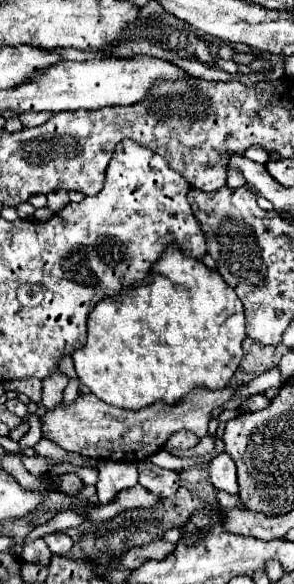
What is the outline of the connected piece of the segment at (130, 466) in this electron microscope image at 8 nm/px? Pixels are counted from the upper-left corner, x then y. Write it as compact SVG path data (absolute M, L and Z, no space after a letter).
M103 461L101 463L101 481L97 483L97 495L101 501L111 501L115 493L137 483L135 463L125 461Z

